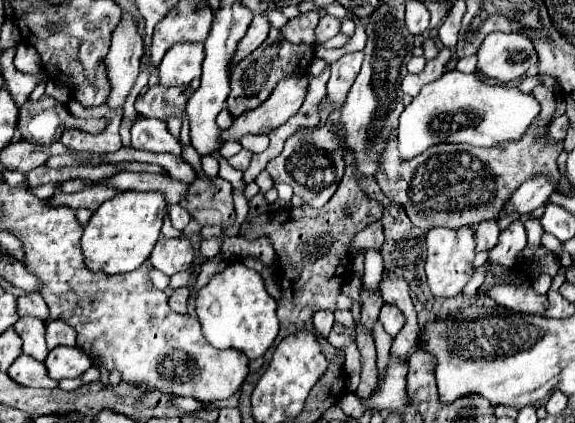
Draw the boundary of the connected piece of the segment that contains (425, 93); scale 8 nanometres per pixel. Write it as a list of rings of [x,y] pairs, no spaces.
[[[451,70],[439,80],[423,86],[413,102],[405,106],[397,128],[399,156],[401,160],[411,160],[417,154],[445,142],[489,148],[505,140],[521,138],[523,130],[527,130],[537,114],[539,102],[535,102],[531,94],[523,94],[517,88],[489,86],[473,74]]]

